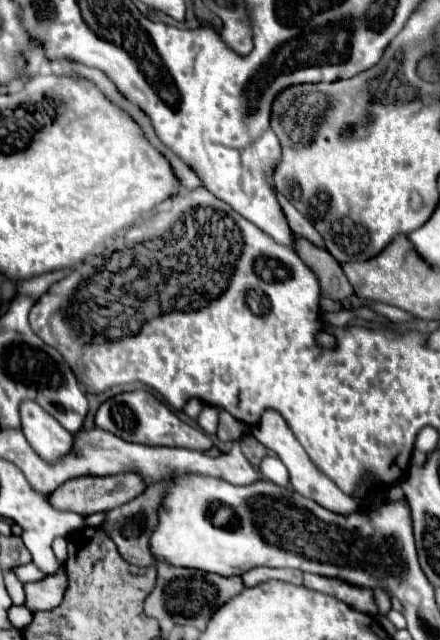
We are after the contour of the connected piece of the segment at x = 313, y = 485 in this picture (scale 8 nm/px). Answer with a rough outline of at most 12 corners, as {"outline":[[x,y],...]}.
{"outline":[[266,409],[252,427],[282,459],[304,497],[336,513],[358,509],[314,467],[278,411]]}

